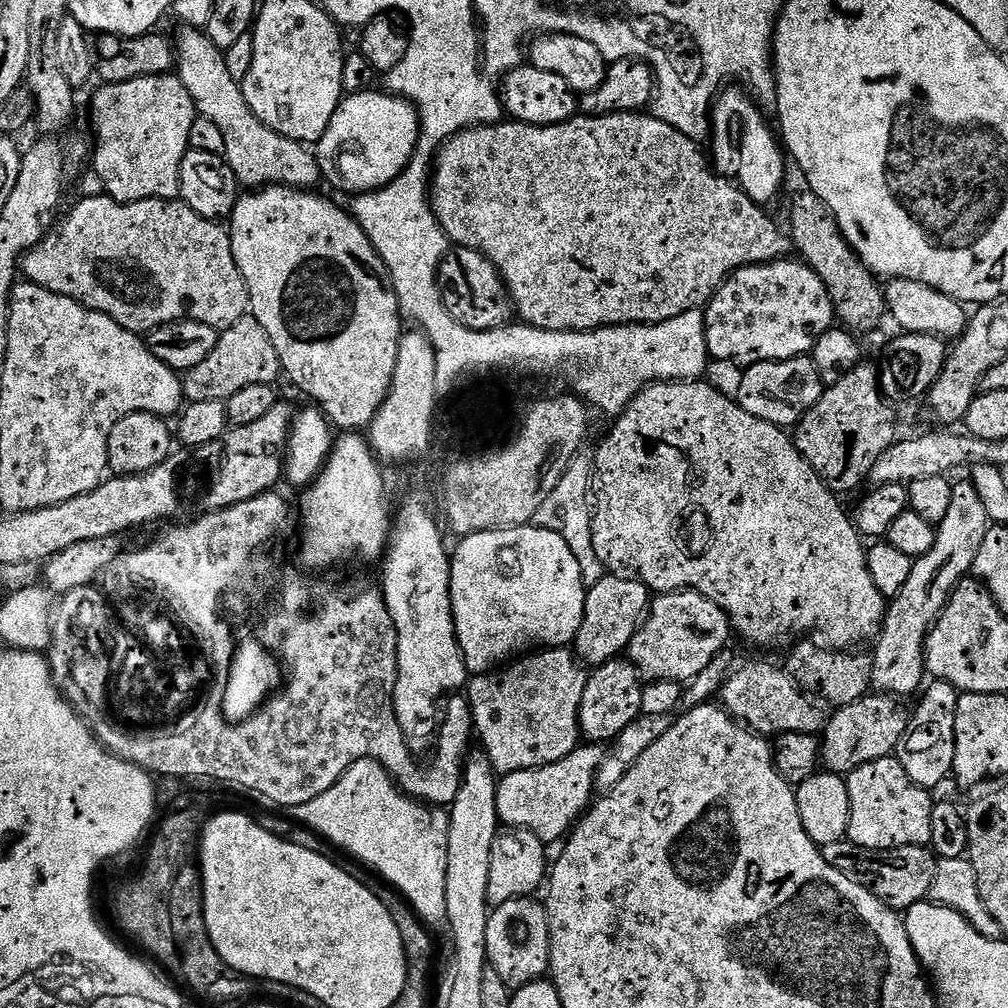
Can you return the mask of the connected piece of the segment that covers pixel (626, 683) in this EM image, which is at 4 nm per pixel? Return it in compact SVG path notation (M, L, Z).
M617 658L595 665L587 678L580 707L581 737L588 742L611 742L642 715L642 677L631 660Z

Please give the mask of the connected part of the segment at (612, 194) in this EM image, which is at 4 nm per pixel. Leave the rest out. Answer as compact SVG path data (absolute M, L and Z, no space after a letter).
M619 112L609 116L577 114L566 122L545 128L519 122L504 123L467 128L440 145L430 172L430 199L432 213L449 241L461 248L481 252L500 271L515 315L521 316L524 319L521 321L529 328L541 328L547 332L595 332L598 328L622 324L661 324L670 318L678 318L678 314L683 312L703 309L725 280L739 268L771 264L773 260L785 259L793 251L791 235L781 225L780 229L764 213L767 211L761 205L741 194L733 181L732 185L730 181L715 176L720 174L714 171L709 157L700 153L701 145L697 141L654 115L644 112Z

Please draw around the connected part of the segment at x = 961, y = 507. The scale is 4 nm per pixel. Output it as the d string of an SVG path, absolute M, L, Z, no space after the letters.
M971 482L953 483L950 510L936 528L934 546L930 546L928 553L913 563L906 586L902 586L897 596L891 597L884 623L875 637L876 653L870 660L870 667L872 688L877 693L897 698L915 697L925 687L924 643L928 641L930 626L936 623L960 581L972 572L972 564L978 558L978 550L989 527L986 506L982 506L976 487Z

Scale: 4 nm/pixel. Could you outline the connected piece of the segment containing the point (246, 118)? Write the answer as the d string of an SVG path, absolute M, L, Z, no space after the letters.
M184 26L180 37L175 37L175 71L190 90L199 115L210 118L210 122L222 130L226 138L224 159L230 170L234 170L237 181L245 189L259 190L269 184L287 184L290 188L311 189L312 184L321 183L320 163L315 155L298 140L291 140L266 126L250 110L244 97L241 81L234 78L226 64L224 52L214 44L207 31L199 27Z

